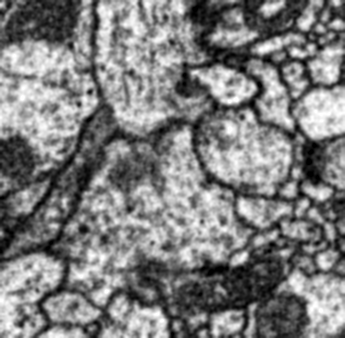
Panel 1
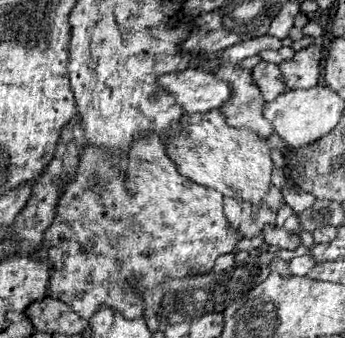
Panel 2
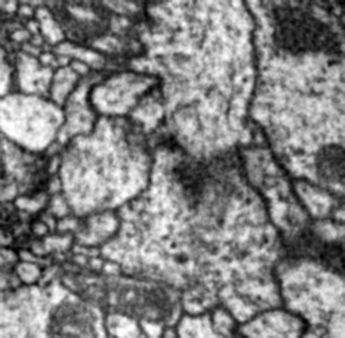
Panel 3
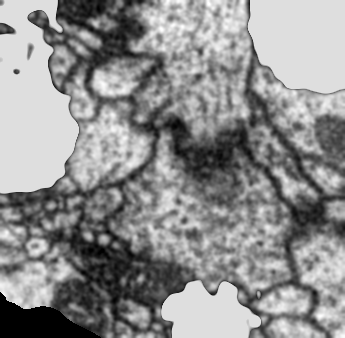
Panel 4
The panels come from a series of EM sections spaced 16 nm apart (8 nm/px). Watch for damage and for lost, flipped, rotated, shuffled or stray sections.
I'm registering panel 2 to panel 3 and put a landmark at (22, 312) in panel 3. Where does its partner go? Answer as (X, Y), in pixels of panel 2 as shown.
(304, 302)

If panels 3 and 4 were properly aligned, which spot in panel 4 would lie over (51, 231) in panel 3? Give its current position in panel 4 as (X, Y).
(61, 206)

